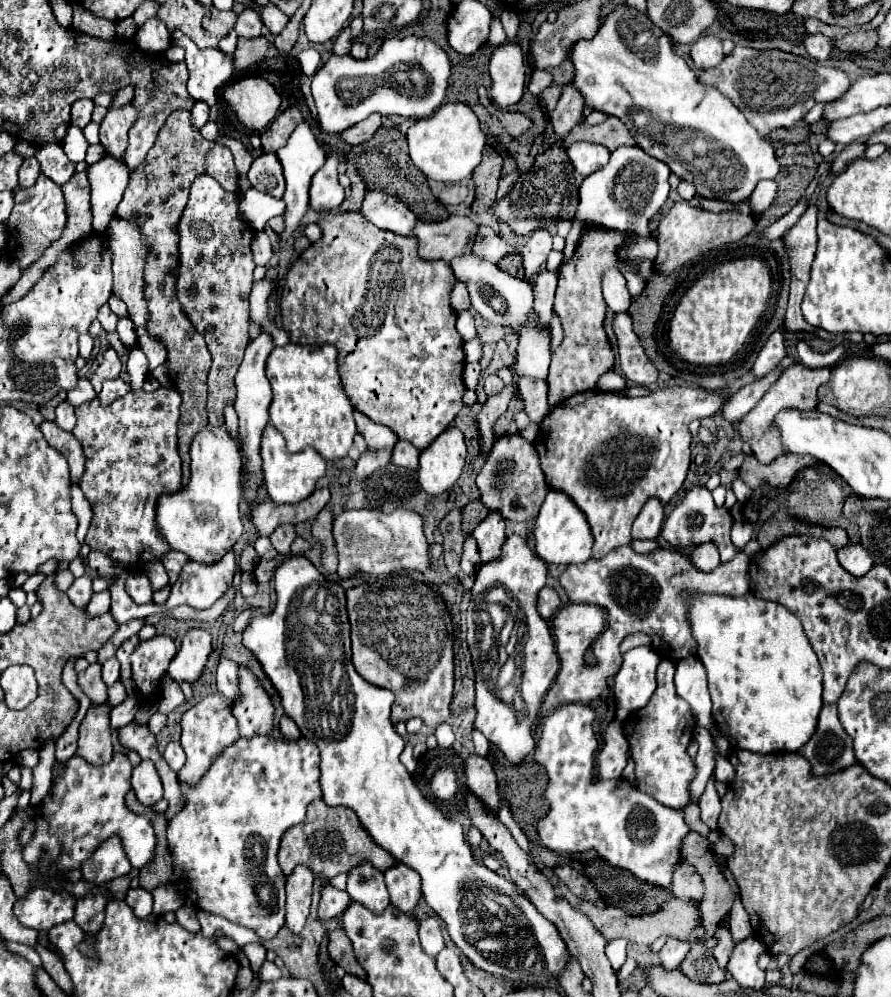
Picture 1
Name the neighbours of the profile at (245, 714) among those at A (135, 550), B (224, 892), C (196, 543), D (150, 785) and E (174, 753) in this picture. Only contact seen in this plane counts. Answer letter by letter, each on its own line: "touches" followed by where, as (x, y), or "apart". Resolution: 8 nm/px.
A: apart
B: touches (255, 735)
C: apart
D: apart
E: apart

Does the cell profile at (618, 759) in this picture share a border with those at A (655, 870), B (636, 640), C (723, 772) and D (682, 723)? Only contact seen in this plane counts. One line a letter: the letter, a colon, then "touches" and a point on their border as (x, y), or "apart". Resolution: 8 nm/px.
A: touches (596, 771)
B: apart
C: apart
D: touches (625, 738)

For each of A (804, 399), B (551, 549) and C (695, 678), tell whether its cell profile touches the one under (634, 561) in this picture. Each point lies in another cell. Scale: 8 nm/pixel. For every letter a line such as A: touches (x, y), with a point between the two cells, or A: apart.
A: apart
B: touches (577, 563)
C: touches (685, 657)

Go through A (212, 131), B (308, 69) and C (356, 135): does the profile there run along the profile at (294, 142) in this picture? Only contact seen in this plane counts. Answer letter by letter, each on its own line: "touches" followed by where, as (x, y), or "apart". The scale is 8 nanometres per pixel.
A: apart
B: apart
C: apart

